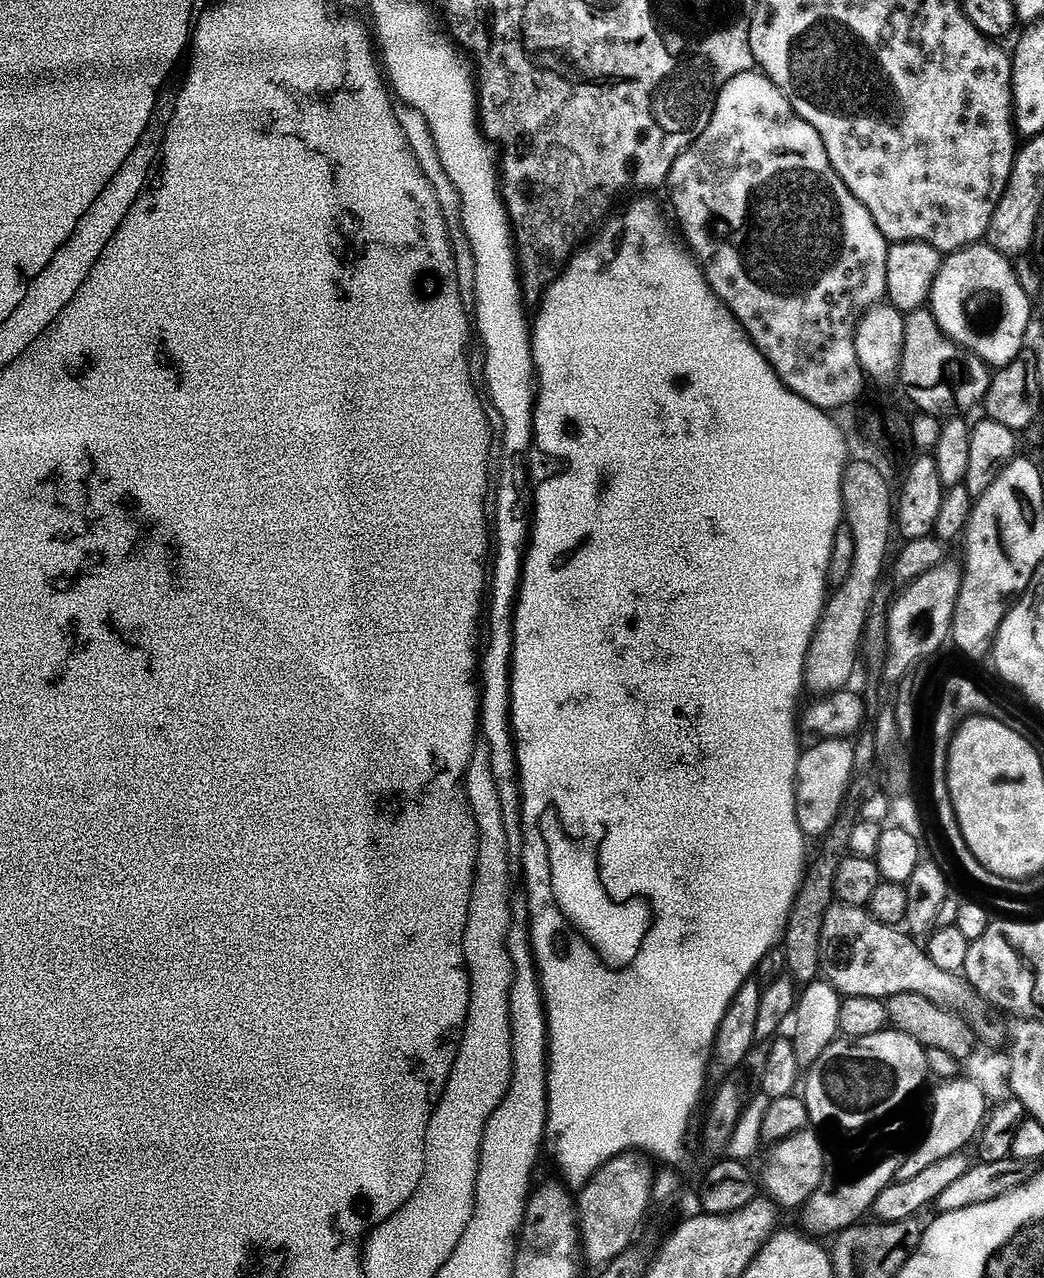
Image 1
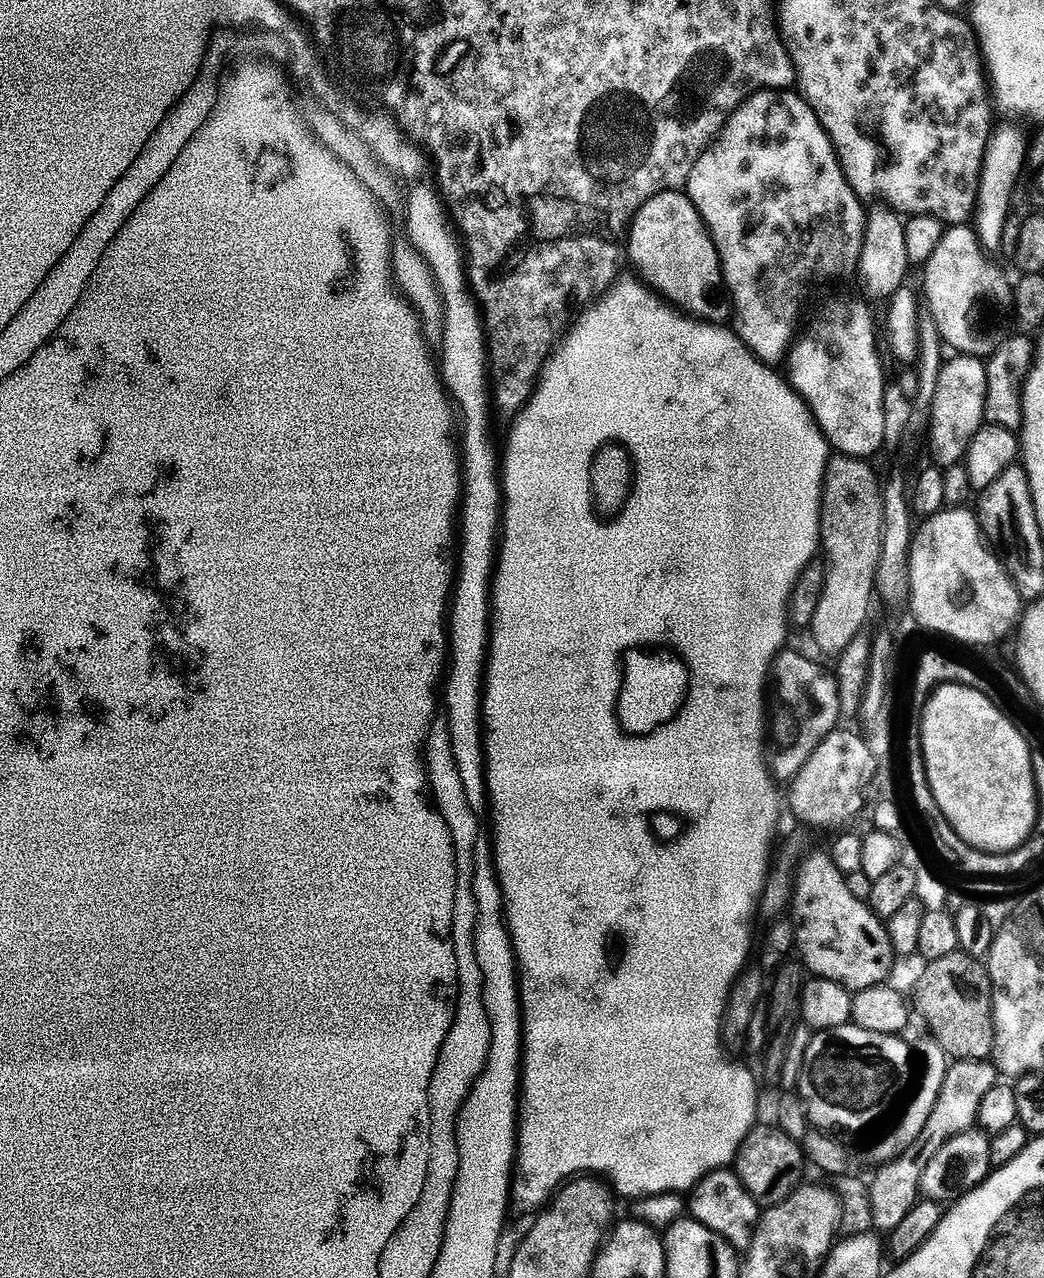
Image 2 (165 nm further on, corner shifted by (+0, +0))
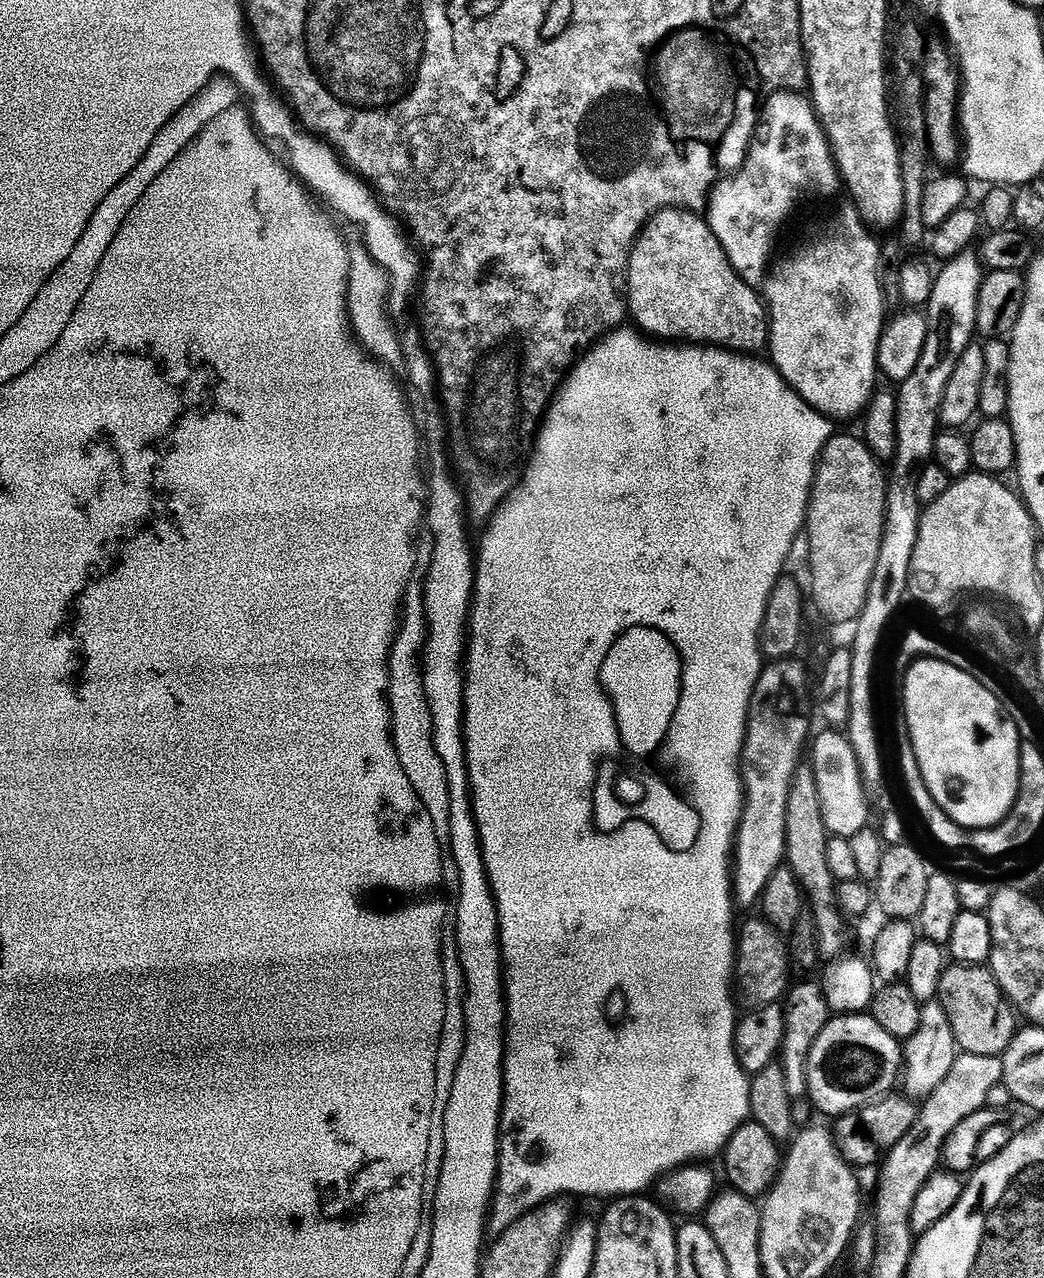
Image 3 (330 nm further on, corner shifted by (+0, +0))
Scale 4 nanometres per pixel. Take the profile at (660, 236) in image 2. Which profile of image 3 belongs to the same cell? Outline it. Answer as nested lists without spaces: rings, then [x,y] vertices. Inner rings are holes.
[[[667,208],[664,212],[657,212],[649,220],[647,226],[641,230],[640,236],[636,239],[636,245],[632,248],[632,253],[628,259],[628,274],[626,277],[626,308],[630,313],[630,320],[633,320],[635,327],[639,329],[645,337],[659,338],[664,342],[687,342],[692,346],[715,346],[723,348],[729,352],[737,354],[756,354],[759,348],[763,349],[768,342],[768,317],[765,305],[751,283],[739,276],[732,269],[718,238],[708,229],[707,219],[701,218],[695,213],[688,213],[676,208]]]

